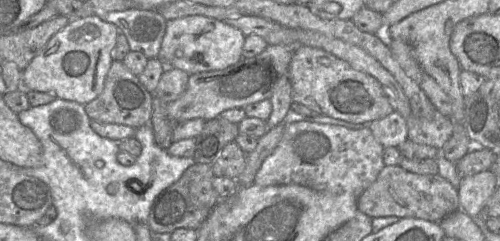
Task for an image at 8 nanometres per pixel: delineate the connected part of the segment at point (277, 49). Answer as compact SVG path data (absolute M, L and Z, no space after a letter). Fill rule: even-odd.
M269 45L255 57L242 57L237 63L222 70L204 71L191 74L184 93L166 106L170 120L183 122L202 118L218 118L220 113L231 108L244 106L270 99L276 83L282 77L289 76L289 66L294 47Z

